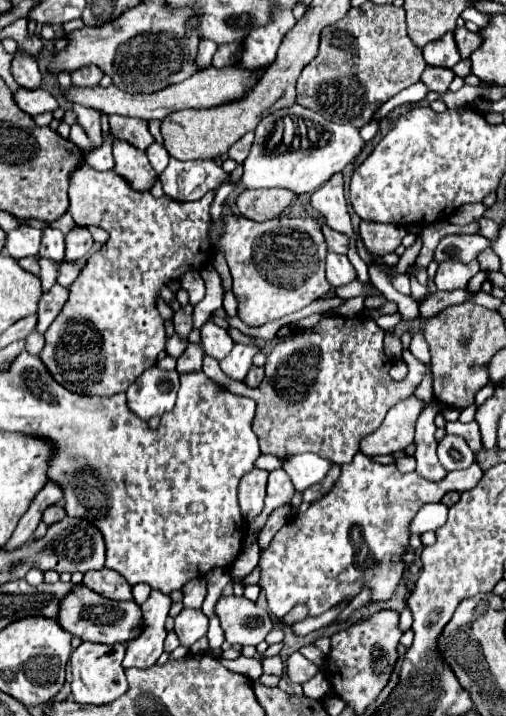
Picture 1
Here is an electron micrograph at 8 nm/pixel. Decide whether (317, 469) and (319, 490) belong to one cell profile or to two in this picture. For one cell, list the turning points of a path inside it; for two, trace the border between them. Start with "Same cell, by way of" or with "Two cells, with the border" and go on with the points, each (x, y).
Two cells, with the border (302, 492), (313, 485), (321, 483), (334, 464)

